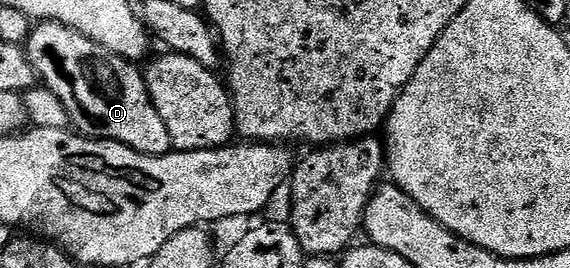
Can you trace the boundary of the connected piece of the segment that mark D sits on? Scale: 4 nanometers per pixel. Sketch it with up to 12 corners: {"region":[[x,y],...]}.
{"region":[[51,21],[26,40],[37,80],[89,139],[167,155],[135,62]]}

